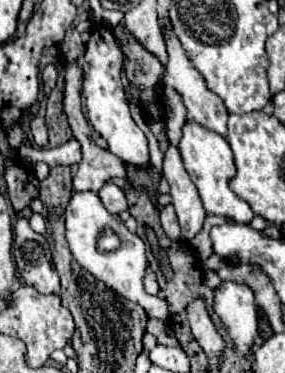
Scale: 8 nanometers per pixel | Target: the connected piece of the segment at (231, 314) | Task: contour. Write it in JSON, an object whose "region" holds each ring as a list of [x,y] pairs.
{"region":[[[221,283],[213,291],[213,311],[219,317],[235,353],[251,357],[253,339],[257,337],[257,307],[247,285]]]}

